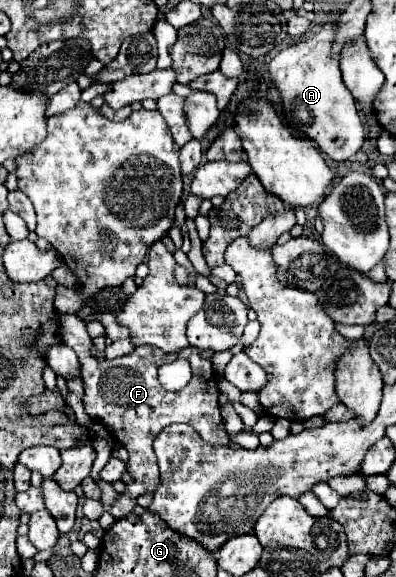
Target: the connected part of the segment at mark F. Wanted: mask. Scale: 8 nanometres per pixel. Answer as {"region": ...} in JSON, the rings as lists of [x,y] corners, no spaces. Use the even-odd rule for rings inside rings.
{"region":[[[66,314],[62,316],[62,334],[66,346],[70,346],[82,364],[82,380],[84,380],[84,406],[88,416],[102,420],[110,432],[126,446],[130,460],[128,460],[128,472],[134,476],[134,482],[126,488],[124,494],[120,494],[120,500],[108,508],[108,512],[118,520],[124,514],[130,514],[130,510],[136,504],[136,496],[152,494],[158,484],[158,464],[154,456],[152,442],[162,432],[162,428],[184,422],[190,424],[206,442],[216,446],[228,446],[230,436],[224,430],[222,418],[220,418],[220,406],[218,406],[218,384],[216,374],[212,370],[210,360],[200,358],[198,348],[186,348],[180,354],[166,354],[156,346],[138,346],[130,356],[122,356],[112,362],[96,362],[96,358],[90,354],[90,336],[86,334],[86,324],[74,316]],[[174,358],[186,358],[192,366],[192,380],[188,386],[180,392],[166,392],[158,382],[158,368],[166,362],[172,362]]]}

